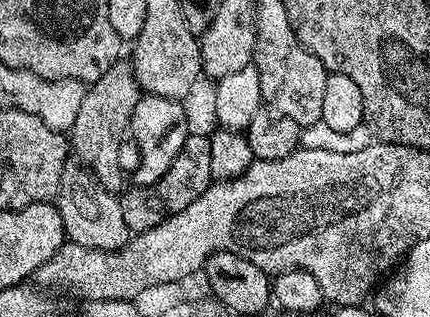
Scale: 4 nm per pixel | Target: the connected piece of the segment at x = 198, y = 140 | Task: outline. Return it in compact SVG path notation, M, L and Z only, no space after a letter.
M188 134L177 158L173 158L173 166L169 166L169 170L165 170L165 174L161 178L157 178L157 182L132 187L132 192L124 191L119 196L125 226L132 234L144 232L165 222L167 216L185 210L185 206L189 206L189 202L197 202L197 198L201 198L201 194L205 194L205 190L213 182L209 170L210 145L210 139L206 135Z

